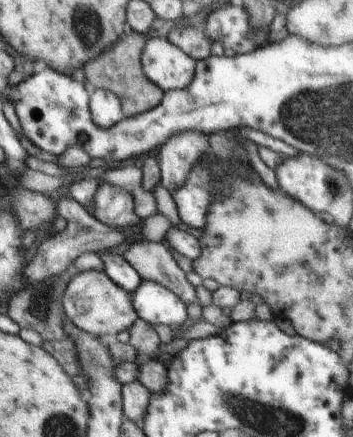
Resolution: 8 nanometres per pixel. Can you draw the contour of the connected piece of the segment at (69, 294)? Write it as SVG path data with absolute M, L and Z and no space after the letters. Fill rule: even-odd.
M73 269L72 272L71 281L63 291L62 308L73 326L95 337L103 337L129 330L137 321L138 313L132 302L133 295L119 287L115 281L111 281L104 271L80 272Z

